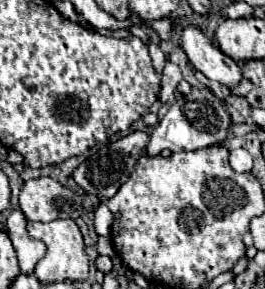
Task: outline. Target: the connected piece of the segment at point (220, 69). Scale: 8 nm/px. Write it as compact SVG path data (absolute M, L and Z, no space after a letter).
M187 25L181 31L181 47L189 63L201 71L207 79L219 81L221 85L233 87L241 81L239 65L229 59L219 47L213 47L213 41L195 25Z

